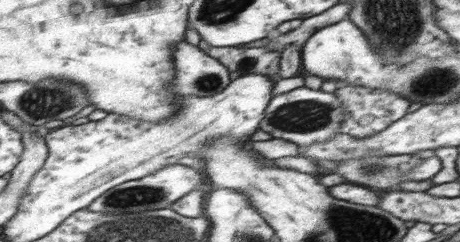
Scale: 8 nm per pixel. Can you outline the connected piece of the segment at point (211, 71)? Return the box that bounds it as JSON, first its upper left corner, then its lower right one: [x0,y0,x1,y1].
[171,40,233,97]

